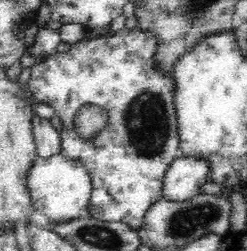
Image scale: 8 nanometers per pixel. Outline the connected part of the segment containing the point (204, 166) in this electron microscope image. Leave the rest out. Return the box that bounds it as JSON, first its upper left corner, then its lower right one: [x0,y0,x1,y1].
[162,154,214,200]

